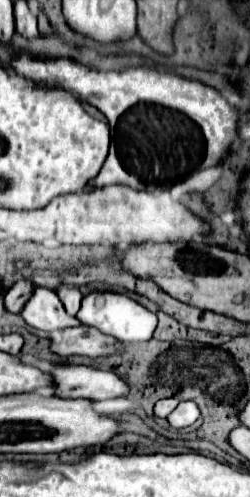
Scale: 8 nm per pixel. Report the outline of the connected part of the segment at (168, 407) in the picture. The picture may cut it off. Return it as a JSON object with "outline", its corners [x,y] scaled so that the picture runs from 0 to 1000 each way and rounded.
{"outline":[[[660,801],[660,805],[636,805],[636,809],[620,813],[620,837],[668,841],[668,837],[708,821],[708,813],[716,813],[708,801]]]}

